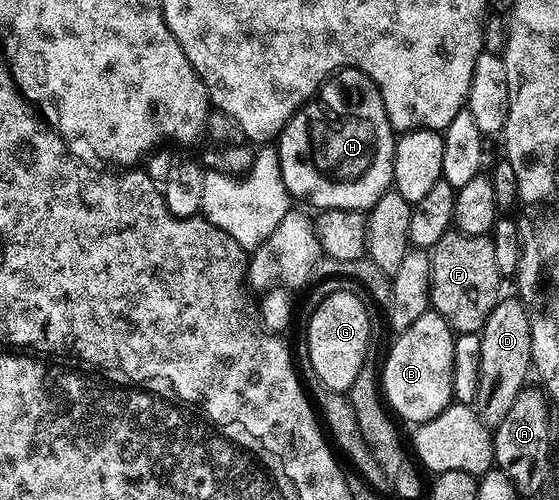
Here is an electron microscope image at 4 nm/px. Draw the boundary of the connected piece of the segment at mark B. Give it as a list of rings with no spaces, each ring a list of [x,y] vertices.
[[[432,308],[395,337],[397,339],[382,362],[380,385],[389,409],[399,419],[404,414],[438,416],[451,404],[455,337],[447,321]]]

